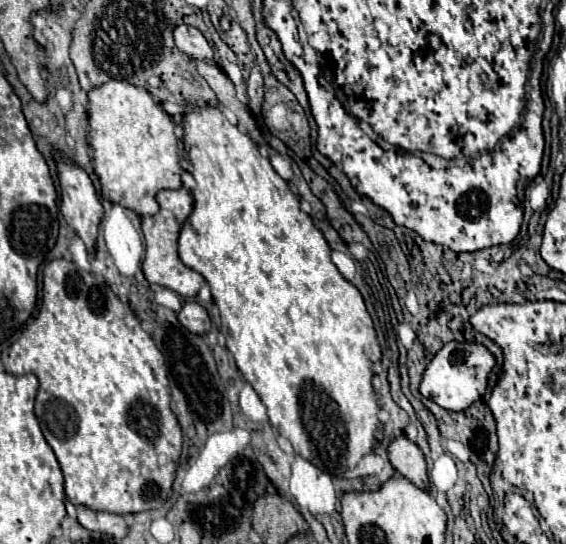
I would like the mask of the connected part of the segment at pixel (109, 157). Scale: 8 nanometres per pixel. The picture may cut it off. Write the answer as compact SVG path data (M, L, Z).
M108 81L100 87L94 87L88 91L88 121L90 121L90 147L94 149L92 165L94 173L100 179L102 185L102 197L118 203L126 209L136 211L138 215L154 215L158 213L158 203L154 195L160 189L178 189L182 167L178 163L178 151L176 151L176 135L174 135L174 123L168 113L162 111L160 103L146 91L136 85L130 85L126 81Z

